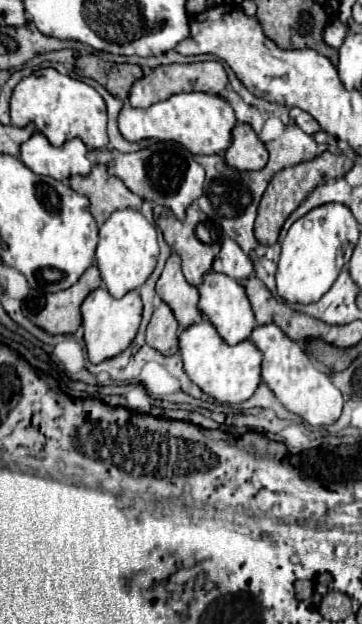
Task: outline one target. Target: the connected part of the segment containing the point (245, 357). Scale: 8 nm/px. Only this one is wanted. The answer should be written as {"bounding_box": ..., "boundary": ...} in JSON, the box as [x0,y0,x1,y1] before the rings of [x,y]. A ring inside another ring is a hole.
{"bounding_box":[179,321,263,405],"boundary":[[[201,321],[197,325],[191,325],[189,329],[183,329],[179,335],[179,351],[189,379],[221,403],[237,405],[247,401],[249,397],[253,397],[261,383],[263,353],[253,345],[253,341],[245,339],[231,347],[219,337],[217,329],[209,321]]]}

